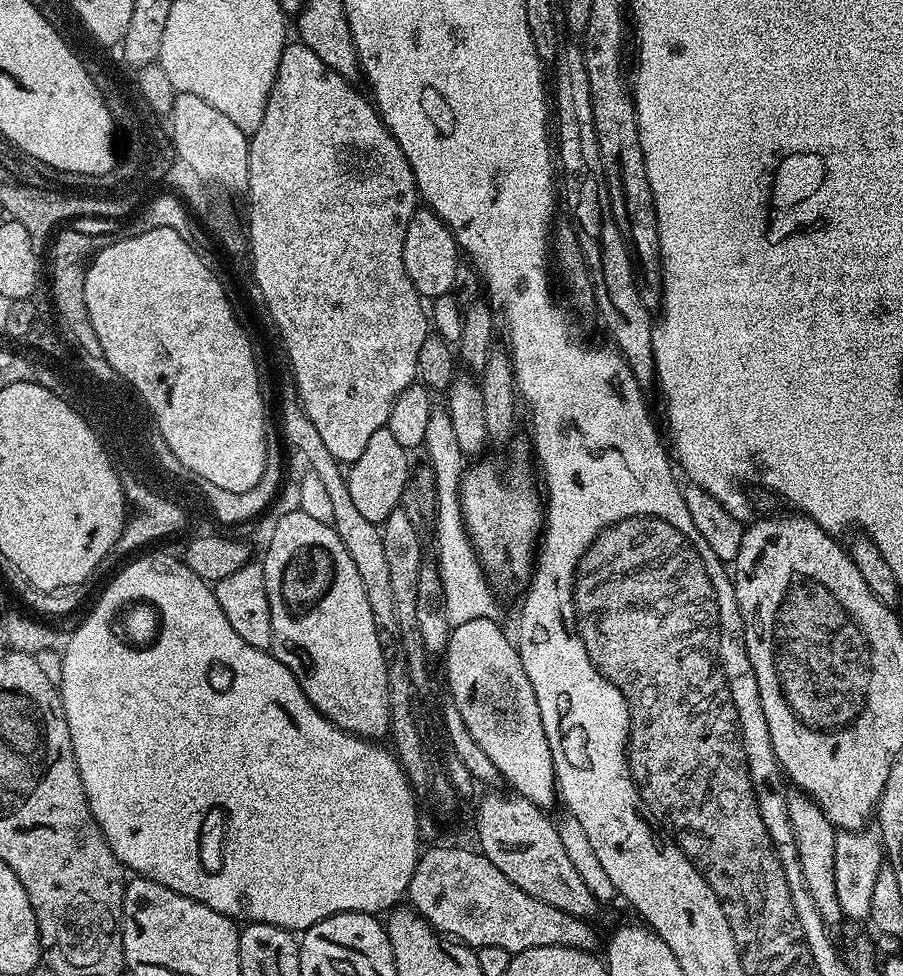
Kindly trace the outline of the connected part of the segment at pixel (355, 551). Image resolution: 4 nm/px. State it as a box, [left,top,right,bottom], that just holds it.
[288,423,397,632]

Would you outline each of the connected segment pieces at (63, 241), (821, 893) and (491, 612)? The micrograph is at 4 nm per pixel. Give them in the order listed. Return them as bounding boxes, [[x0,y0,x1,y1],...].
[[51,226,109,357],[786,790,845,926],[423,407,502,627]]

